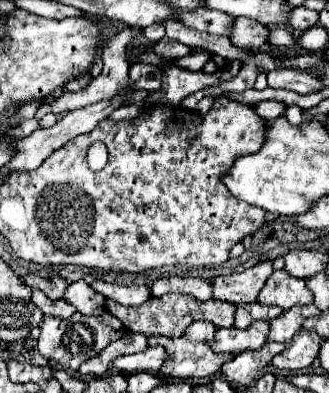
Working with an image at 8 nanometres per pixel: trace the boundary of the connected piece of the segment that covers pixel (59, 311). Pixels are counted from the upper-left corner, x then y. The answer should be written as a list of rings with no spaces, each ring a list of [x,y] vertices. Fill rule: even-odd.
[[[33,291],[33,297],[31,301],[45,313],[45,315],[53,315],[53,317],[61,317],[61,319],[67,319],[71,317],[77,309],[69,303],[65,303],[63,299],[61,301],[51,301],[43,291]]]

